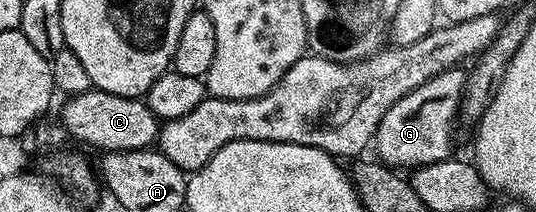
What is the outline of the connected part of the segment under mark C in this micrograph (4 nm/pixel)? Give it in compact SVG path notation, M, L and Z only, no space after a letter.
M90 88L86 93L81 93L69 98L62 109L60 124L71 138L83 141L86 145L95 145L98 151L109 151L119 153L125 149L145 149L153 146L158 140L160 132L159 118L154 116L153 111L146 106L145 100L137 97L117 97L106 93L103 89Z

